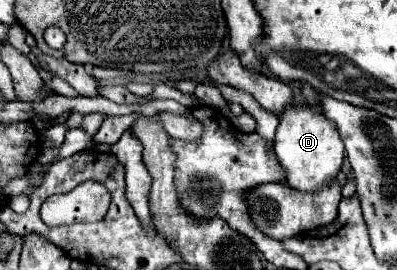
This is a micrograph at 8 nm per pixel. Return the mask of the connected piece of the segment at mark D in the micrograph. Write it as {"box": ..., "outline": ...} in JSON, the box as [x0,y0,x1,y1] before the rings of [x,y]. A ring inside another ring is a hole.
{"box":[275,107,343,193],"outline":[[[289,107],[285,115],[281,115],[277,135],[275,135],[275,155],[281,167],[287,171],[287,185],[303,191],[315,193],[335,181],[343,163],[343,143],[337,135],[333,123],[329,123],[321,111],[309,107]]]}

